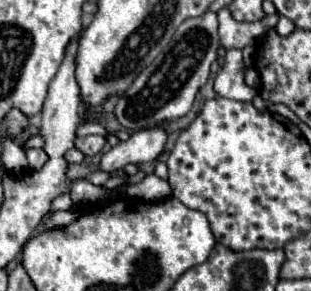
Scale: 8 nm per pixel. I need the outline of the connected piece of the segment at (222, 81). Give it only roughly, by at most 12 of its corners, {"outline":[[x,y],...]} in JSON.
{"outline":[[240,49],[228,51],[214,81],[220,97],[252,101]]}

